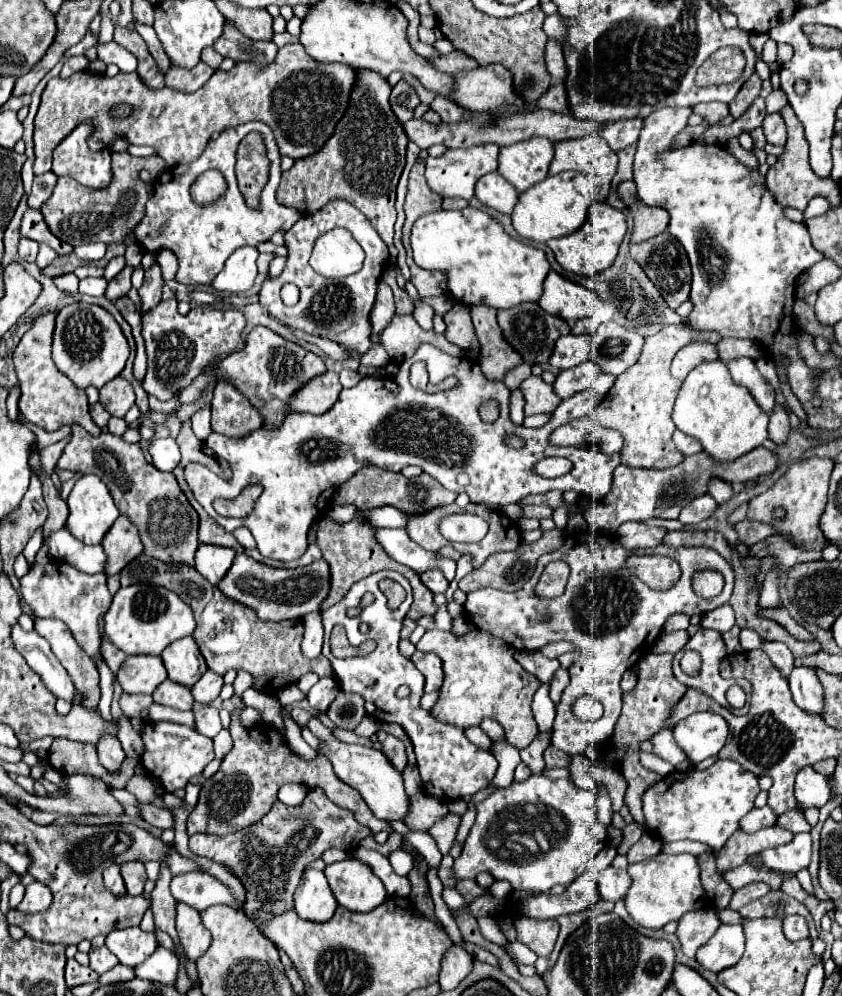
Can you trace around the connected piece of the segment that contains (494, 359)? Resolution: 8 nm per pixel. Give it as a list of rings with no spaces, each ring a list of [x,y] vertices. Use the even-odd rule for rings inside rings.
[[[487,305],[471,307],[471,319],[475,325],[477,339],[481,343],[479,365],[487,379],[501,381],[507,369],[523,363],[523,357],[503,339],[495,313],[497,313],[497,309],[487,307]]]

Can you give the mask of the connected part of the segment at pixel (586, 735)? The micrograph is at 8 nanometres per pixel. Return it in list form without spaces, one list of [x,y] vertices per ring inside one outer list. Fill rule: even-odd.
[[[583,532],[583,538],[577,533],[567,535],[565,543],[547,555],[541,555],[533,577],[523,585],[521,591],[507,593],[499,589],[479,589],[467,595],[465,611],[475,623],[477,629],[491,633],[513,645],[517,651],[539,651],[543,645],[553,641],[571,641],[580,648],[579,659],[569,667],[569,685],[563,689],[557,717],[553,725],[551,743],[569,755],[583,753],[587,747],[605,743],[613,729],[619,713],[621,713],[621,675],[633,667],[643,655],[647,655],[661,635],[665,621],[675,613],[685,615],[703,615],[723,603],[729,601],[735,583],[733,567],[709,547],[681,547],[673,549],[667,545],[657,545],[653,549],[643,551],[627,551],[613,535],[603,535],[598,532]],[[633,553],[643,555],[667,555],[681,563],[681,579],[669,591],[655,591],[641,583],[641,579],[633,577],[631,569],[627,567],[627,557]],[[547,561],[567,561],[571,567],[567,589],[561,597],[551,601],[541,601],[535,597],[533,589],[537,579]],[[697,569],[713,569],[719,571],[725,579],[723,591],[713,599],[699,597],[691,583]],[[609,583],[611,583],[611,597],[609,597]],[[535,623],[545,623],[547,627],[533,627]],[[589,695],[601,701],[603,715],[597,721],[581,721],[572,711],[572,705],[578,696]]]

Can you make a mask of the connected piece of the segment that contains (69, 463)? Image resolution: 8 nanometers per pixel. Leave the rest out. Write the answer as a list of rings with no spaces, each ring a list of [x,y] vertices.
[[[73,425],[71,429],[73,437],[59,457],[57,467],[73,473],[95,473],[107,485],[121,515],[129,517],[139,529],[147,557],[155,557],[163,563],[185,563],[193,567],[193,557],[199,545],[199,519],[185,493],[179,489],[173,473],[155,471],[155,467],[143,457],[139,445],[125,443],[117,435],[101,433],[99,437],[93,437],[79,425]]]

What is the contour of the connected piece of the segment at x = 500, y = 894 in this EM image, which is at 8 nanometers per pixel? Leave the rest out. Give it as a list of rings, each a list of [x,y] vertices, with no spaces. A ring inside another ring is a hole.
[[[496,880],[488,890],[496,899],[504,899],[513,892],[512,886],[506,880]]]

